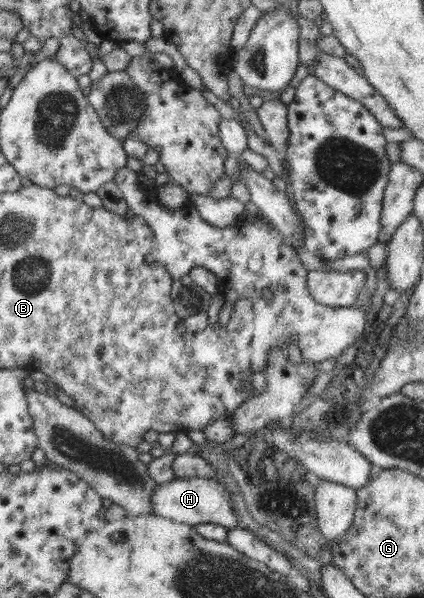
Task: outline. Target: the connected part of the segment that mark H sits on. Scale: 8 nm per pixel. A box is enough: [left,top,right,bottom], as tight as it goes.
[152,477,237,529]

